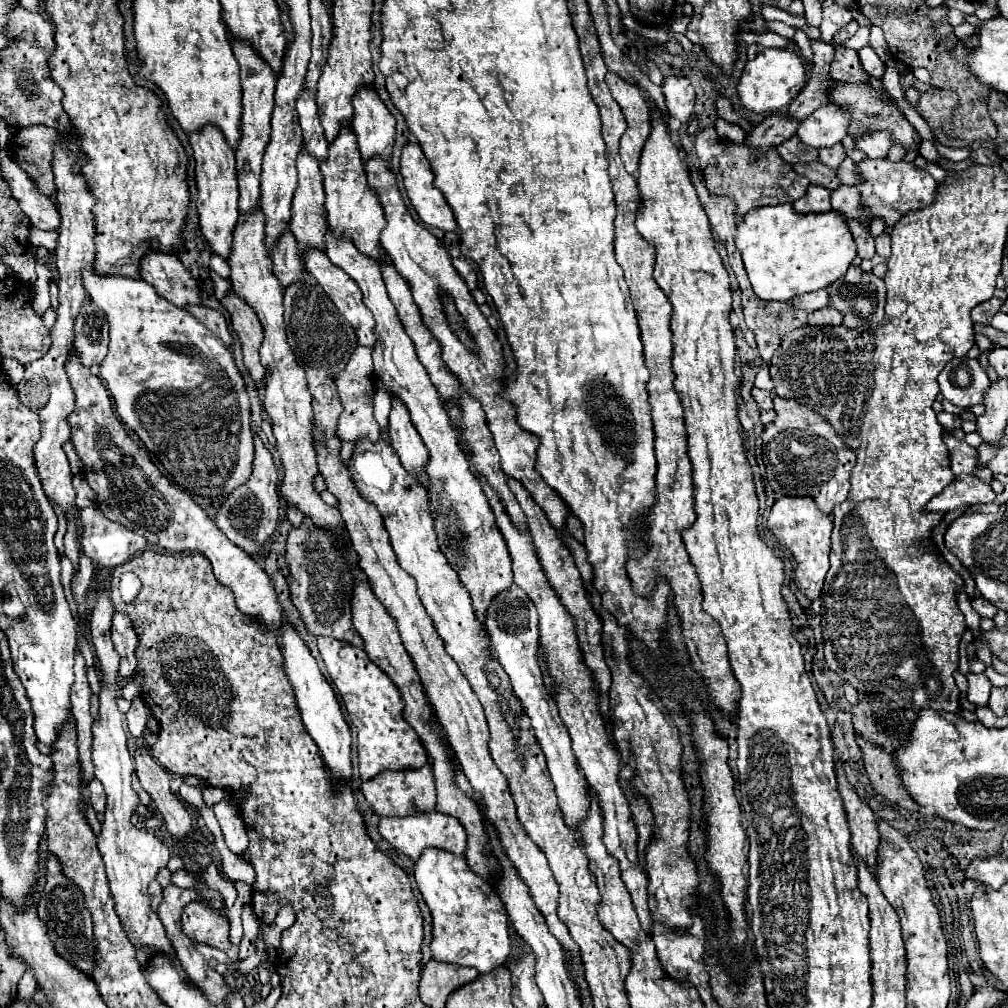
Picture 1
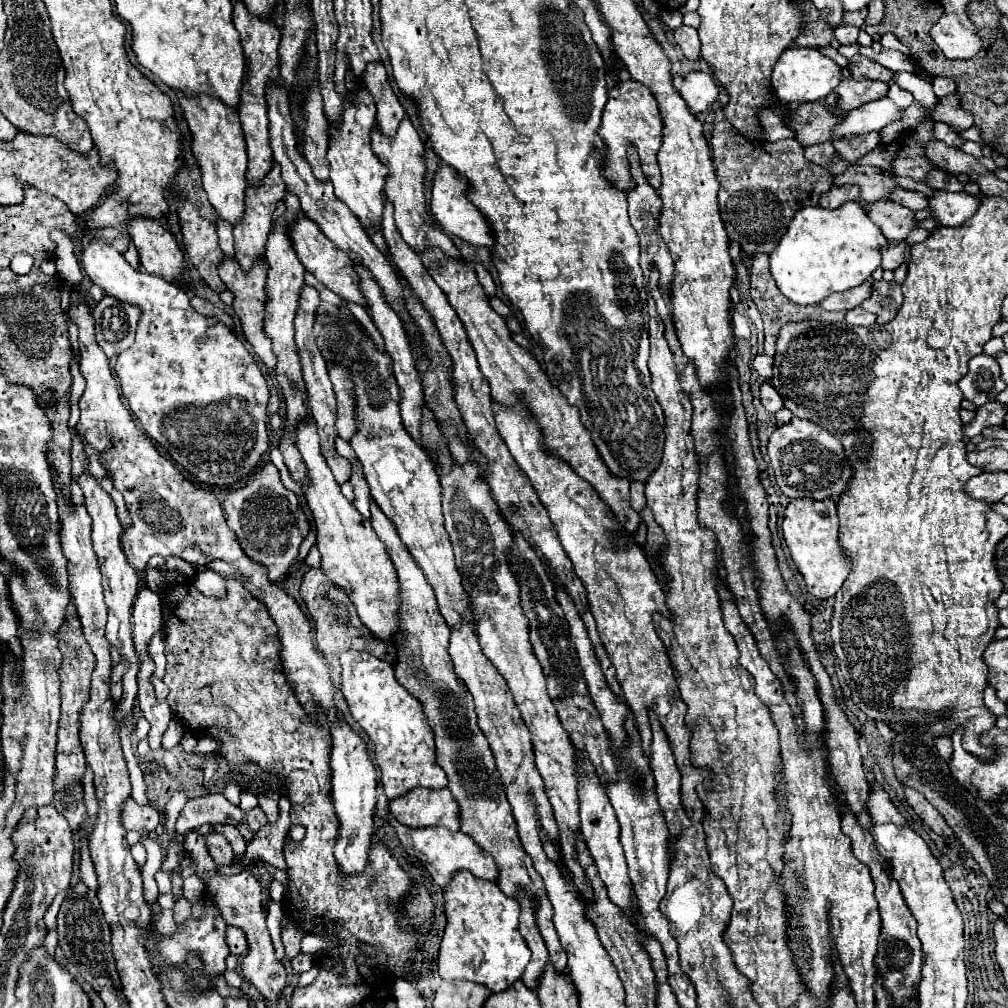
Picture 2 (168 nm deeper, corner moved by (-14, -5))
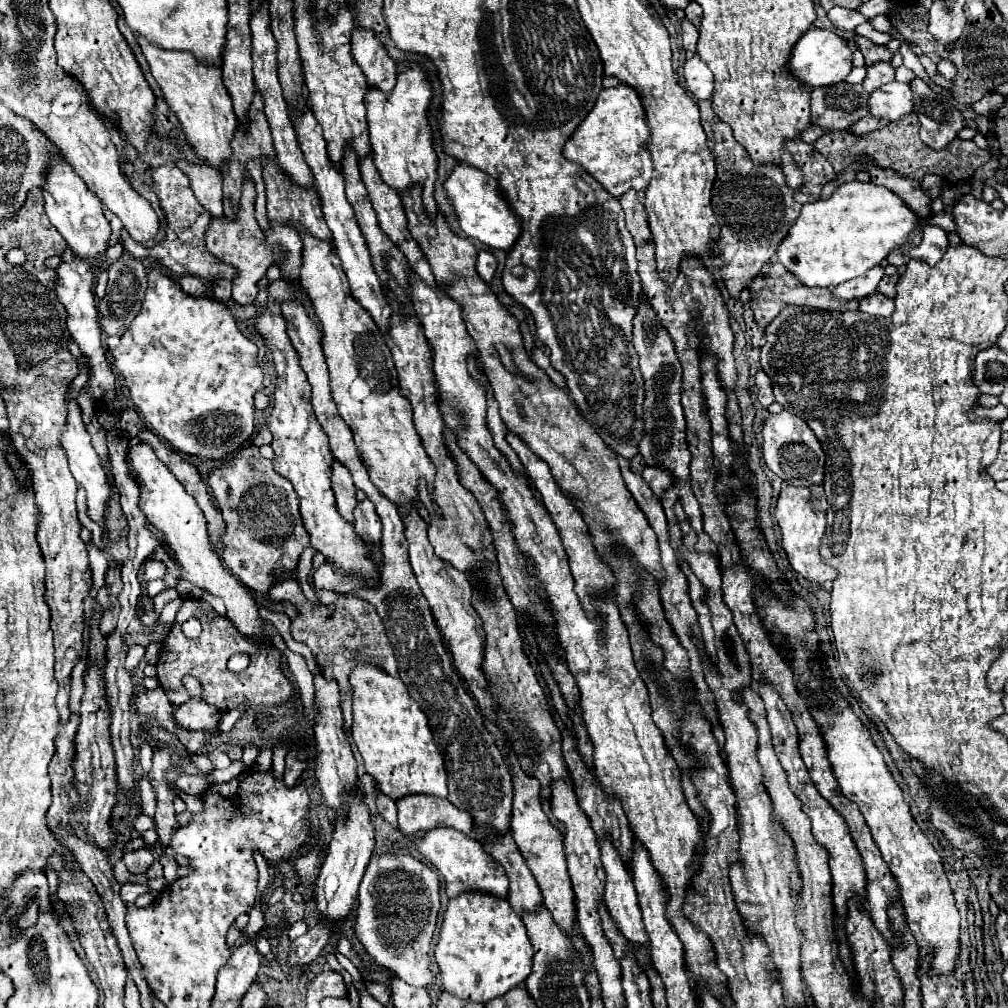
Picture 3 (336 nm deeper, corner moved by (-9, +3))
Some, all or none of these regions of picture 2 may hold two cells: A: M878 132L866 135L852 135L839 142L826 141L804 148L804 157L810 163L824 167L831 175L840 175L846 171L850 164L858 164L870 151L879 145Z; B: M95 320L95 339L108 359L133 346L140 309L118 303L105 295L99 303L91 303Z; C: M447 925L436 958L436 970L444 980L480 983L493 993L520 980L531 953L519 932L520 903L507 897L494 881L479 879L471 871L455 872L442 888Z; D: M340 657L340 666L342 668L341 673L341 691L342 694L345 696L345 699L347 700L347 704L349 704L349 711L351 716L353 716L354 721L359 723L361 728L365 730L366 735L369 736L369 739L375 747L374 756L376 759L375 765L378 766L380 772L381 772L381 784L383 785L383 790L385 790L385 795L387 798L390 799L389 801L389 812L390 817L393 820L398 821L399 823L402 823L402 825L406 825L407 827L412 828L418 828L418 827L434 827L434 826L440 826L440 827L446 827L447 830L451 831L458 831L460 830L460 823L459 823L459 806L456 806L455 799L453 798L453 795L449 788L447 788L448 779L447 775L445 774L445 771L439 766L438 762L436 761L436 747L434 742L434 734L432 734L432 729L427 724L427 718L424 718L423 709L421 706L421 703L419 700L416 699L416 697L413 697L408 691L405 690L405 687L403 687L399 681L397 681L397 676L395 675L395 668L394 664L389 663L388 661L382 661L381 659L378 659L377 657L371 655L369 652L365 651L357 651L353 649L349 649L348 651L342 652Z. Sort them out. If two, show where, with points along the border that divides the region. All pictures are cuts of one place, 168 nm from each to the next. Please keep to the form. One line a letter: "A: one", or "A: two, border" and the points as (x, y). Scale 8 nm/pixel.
A: two, border (833, 142), (834, 151), (849, 164)
B: one
C: one
D: two, border (446, 787), (432, 789), (426, 786), (416, 786), (390, 800)

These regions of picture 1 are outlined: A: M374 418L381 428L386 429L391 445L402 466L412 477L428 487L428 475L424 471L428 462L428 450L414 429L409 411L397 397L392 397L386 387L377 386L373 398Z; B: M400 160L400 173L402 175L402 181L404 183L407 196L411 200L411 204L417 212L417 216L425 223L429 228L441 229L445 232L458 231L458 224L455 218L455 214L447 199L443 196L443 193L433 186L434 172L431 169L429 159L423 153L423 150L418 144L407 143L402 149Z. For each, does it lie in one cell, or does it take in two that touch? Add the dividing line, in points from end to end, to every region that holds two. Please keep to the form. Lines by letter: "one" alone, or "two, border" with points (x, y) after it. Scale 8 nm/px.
A: two, border (391, 396), (391, 407), (386, 428)
B: one

